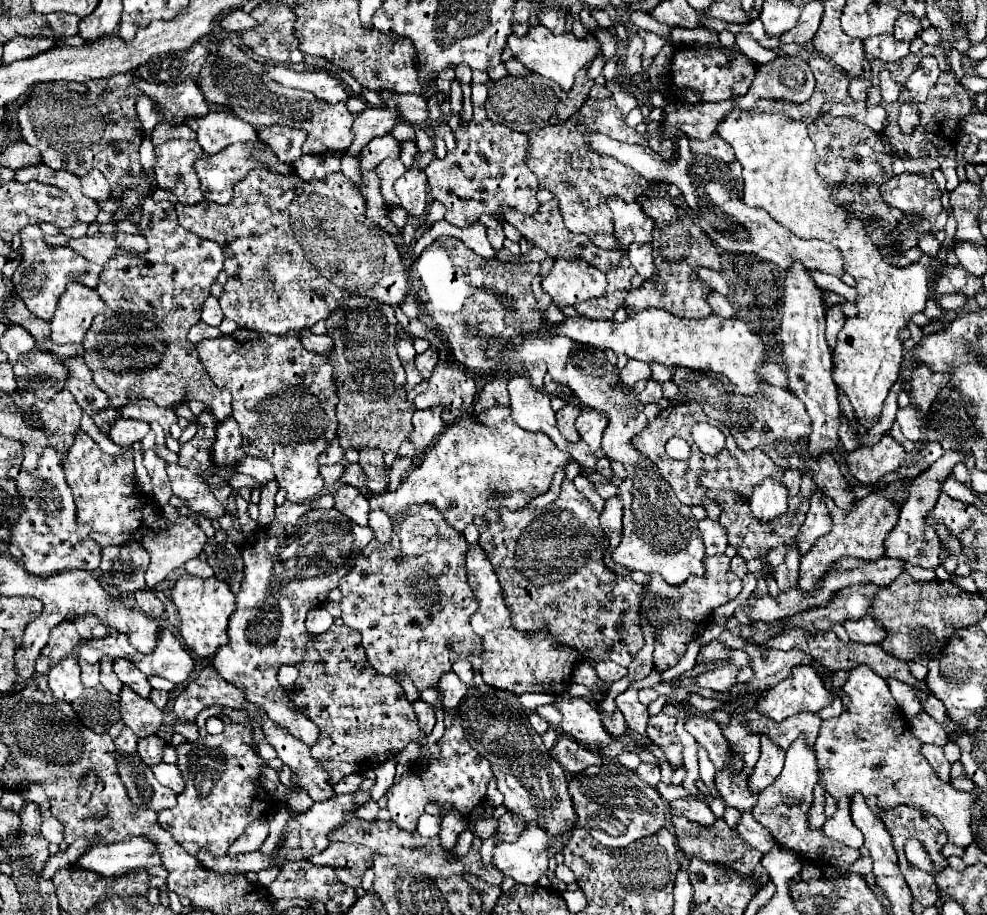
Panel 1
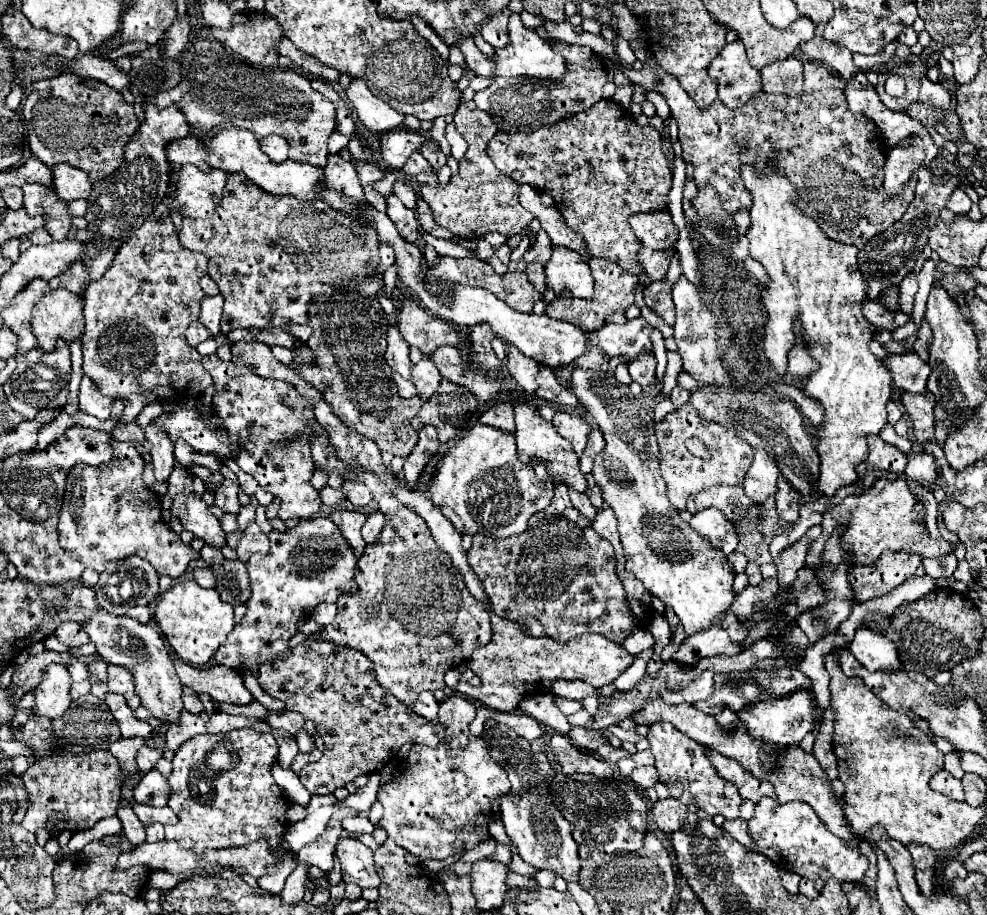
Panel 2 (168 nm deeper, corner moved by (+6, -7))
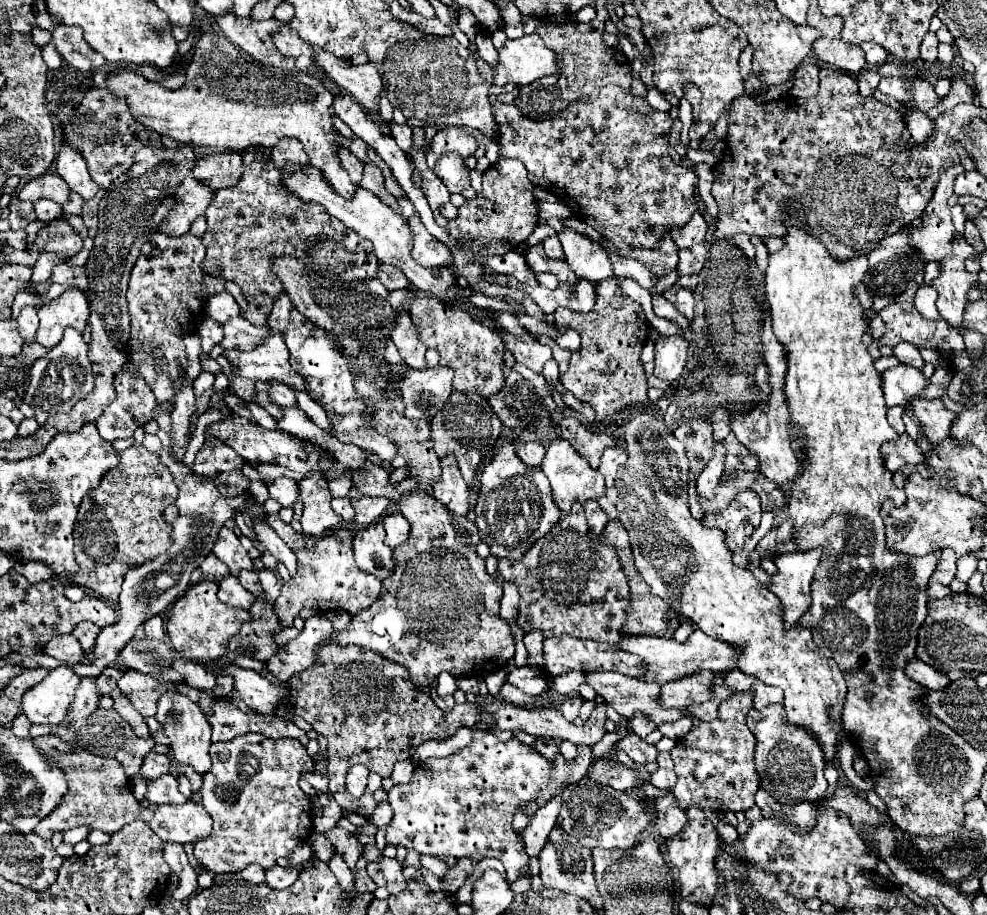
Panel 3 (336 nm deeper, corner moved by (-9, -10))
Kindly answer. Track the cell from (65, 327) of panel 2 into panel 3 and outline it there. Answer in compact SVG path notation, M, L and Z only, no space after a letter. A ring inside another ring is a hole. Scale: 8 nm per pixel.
M75 287L67 289L39 309L39 319L41 325L37 331L37 343L51 349L63 339L65 327L83 331L89 325L89 305L85 293Z

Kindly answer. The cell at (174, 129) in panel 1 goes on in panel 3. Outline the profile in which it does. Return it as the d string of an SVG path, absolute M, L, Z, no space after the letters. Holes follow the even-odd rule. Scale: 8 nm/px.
M235 151L227 153L207 153L197 159L193 167L195 179L203 179L203 183L211 183L211 187L223 189L233 187L241 175L241 155Z

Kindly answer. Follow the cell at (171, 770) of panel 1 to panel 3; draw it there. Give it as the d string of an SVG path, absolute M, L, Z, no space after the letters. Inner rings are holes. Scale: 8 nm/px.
M171 773L161 775L157 781L149 781L147 801L149 803L157 803L157 805L159 803L169 803L169 805L183 805L183 803L187 803L187 799L177 789L177 779Z

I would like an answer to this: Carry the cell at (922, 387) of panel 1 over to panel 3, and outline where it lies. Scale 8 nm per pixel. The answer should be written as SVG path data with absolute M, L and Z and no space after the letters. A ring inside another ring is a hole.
M913 399L911 401L913 415L921 423L923 435L933 443L939 445L941 441L951 437L951 425L957 417L955 411L949 411L941 399Z

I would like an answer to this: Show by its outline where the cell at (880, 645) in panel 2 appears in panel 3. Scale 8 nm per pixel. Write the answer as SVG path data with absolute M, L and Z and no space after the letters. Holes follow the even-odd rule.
M919 659L907 661L907 665L903 667L903 671L905 671L905 675L911 681L915 679L917 683L921 683L923 687L929 687L929 689L943 689L949 683L949 677L945 677L943 673L935 671L933 667L929 667L927 663L923 663Z

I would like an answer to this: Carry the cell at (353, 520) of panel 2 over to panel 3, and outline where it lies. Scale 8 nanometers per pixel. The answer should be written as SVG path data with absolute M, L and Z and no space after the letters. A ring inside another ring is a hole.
M371 523L365 529L355 531L353 535L353 551L355 563L361 571L377 575L377 579L385 579L393 571L393 549L383 543L385 529L383 523Z

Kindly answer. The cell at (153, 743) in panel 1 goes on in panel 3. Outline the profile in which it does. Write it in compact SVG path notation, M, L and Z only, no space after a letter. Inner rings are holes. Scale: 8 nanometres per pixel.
M147 753L147 759L143 759L141 765L141 775L147 779L159 779L159 775L165 775L171 767L171 761L167 755L159 755L159 753Z

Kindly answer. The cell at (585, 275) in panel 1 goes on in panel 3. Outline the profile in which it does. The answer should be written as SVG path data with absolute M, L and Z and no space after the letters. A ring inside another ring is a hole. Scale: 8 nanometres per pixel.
M563 229L559 239L565 251L565 261L579 279L599 283L607 277L613 277L611 261L599 243L573 229Z

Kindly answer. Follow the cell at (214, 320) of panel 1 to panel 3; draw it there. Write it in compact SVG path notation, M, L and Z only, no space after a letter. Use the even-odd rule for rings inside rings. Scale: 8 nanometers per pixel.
M219 293L219 295L213 295L209 297L207 301L207 315L211 319L215 319L217 323L227 323L231 317L237 317L239 315L239 305L237 301L233 299L233 295L229 293Z

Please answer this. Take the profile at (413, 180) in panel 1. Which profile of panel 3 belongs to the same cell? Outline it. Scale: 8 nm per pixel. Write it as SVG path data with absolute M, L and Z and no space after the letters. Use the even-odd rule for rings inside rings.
M415 213L411 219L411 231L415 235L413 239L413 259L417 263L423 263L423 267L443 267L443 265L451 265L451 251L433 239L431 233L427 233L427 229L423 227L419 215Z

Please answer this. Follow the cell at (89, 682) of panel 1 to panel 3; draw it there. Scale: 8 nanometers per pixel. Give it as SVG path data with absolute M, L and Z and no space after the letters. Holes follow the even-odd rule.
M83 677L81 679L81 683L77 687L77 695L71 703L71 719L65 725L69 725L73 719L87 717L97 709L99 695L97 695L97 683L95 681L97 681L95 677Z

